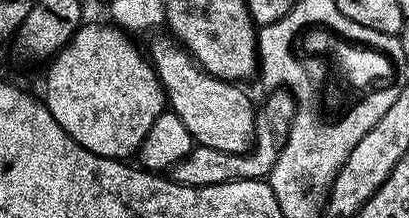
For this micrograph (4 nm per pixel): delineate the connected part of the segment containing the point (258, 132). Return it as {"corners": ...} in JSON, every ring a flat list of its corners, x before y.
{"corners":[[278,88,278,91,263,106,257,107,254,120,254,141,246,153,220,152,220,148,195,145,194,150,188,152,188,156,184,156,184,160,180,160,180,164,174,166,173,181,179,182,181,186,211,186,212,184,228,184,253,178,269,179,272,168,290,134,295,109,294,95,285,88]]}

